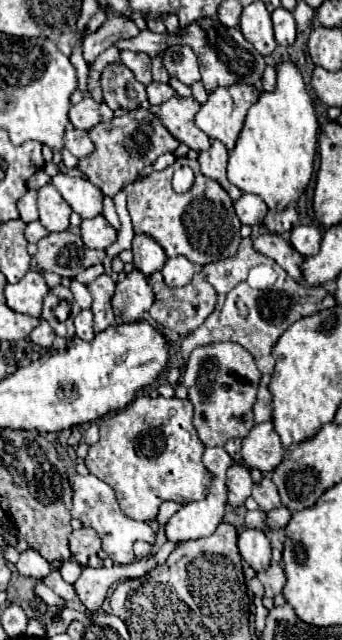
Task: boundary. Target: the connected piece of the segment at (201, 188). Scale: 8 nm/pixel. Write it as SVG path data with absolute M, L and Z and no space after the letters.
M178 158L174 166L190 166L196 174L194 186L184 194L176 194L172 190L170 184L172 166L160 172L152 172L144 178L138 178L126 188L128 212L134 224L134 232L136 234L144 232L152 236L164 248L166 256L186 256L190 262L198 266L206 266L220 258L232 256L242 238L240 238L240 220L234 214L230 196L218 182L206 178L200 172L196 160Z

